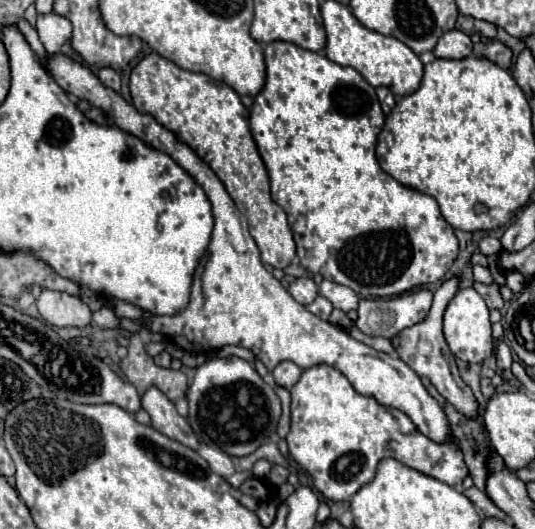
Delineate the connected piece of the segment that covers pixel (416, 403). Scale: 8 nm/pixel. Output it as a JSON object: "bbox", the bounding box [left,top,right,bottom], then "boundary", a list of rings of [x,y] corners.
{"bbox":[48,55,454,443],"boundary":[[[50,55],[48,69],[54,81],[68,93],[86,99],[94,107],[102,109],[118,129],[138,137],[152,149],[170,155],[206,193],[212,203],[214,229],[208,243],[208,259],[200,273],[198,291],[190,293],[186,309],[174,315],[152,315],[142,311],[142,325],[152,333],[166,335],[172,343],[188,353],[204,353],[206,349],[220,349],[226,345],[240,345],[250,349],[268,371],[272,371],[282,361],[294,361],[300,369],[314,365],[330,365],[338,369],[352,387],[366,397],[374,397],[382,407],[400,409],[406,413],[416,429],[432,439],[434,443],[454,441],[450,421],[440,407],[440,403],[426,391],[420,377],[394,353],[380,353],[356,339],[336,325],[318,319],[304,305],[294,301],[294,297],[282,287],[282,283],[262,265],[260,251],[248,231],[246,217],[236,209],[234,201],[226,193],[222,181],[214,171],[184,143],[180,143],[168,129],[158,125],[150,115],[138,113],[130,103],[126,103],[120,93],[104,87],[100,79],[84,65],[64,57]]]}

